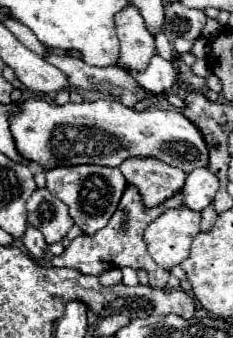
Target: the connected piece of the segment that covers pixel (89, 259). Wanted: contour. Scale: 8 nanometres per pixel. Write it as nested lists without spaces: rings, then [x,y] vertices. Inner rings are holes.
[[[128,186],[120,204],[118,204],[118,210],[114,212],[114,216],[110,218],[110,222],[98,230],[94,236],[78,236],[72,240],[72,244],[64,250],[64,254],[60,256],[54,256],[52,258],[52,264],[58,266],[58,268],[74,268],[82,274],[92,274],[92,276],[100,276],[104,270],[110,270],[110,268],[124,268],[124,266],[130,266],[134,270],[142,268],[150,274],[150,286],[160,286],[164,288],[168,278],[170,278],[170,272],[162,270],[148,254],[146,250],[146,244],[142,240],[142,232],[144,228],[164,210],[168,208],[174,208],[174,206],[180,206],[182,204],[182,192],[176,192],[170,200],[166,200],[162,206],[154,208],[154,210],[146,210],[142,200],[140,200],[140,194],[134,186]]]

